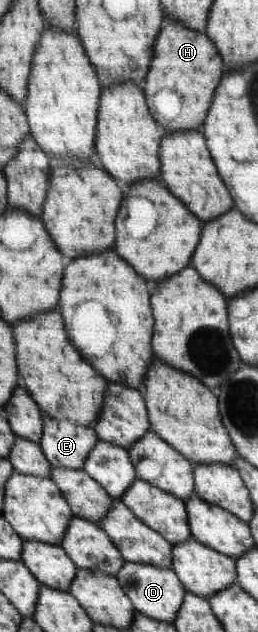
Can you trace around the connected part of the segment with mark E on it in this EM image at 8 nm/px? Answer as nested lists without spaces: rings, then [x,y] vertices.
[[[43,416],[43,432],[38,446],[50,467],[81,470],[97,440],[92,428]]]

